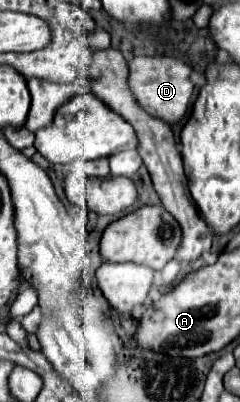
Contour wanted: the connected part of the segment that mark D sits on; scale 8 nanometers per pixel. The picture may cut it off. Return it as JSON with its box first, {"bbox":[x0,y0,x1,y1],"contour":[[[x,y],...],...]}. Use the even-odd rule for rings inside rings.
{"bbox":[129,56,193,124],"contour":[[[137,56],[129,62],[129,86],[137,102],[153,116],[175,124],[187,114],[187,106],[193,96],[193,82],[191,82],[191,68],[169,56]]]}

